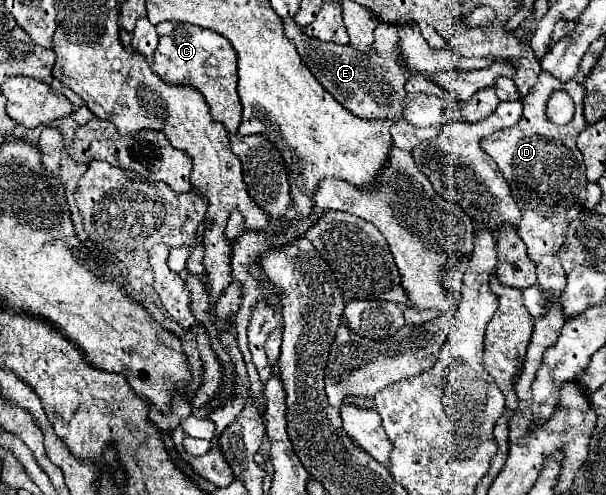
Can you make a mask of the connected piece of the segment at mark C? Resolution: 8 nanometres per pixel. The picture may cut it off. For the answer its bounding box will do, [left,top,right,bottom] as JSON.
[152,23,242,135]

